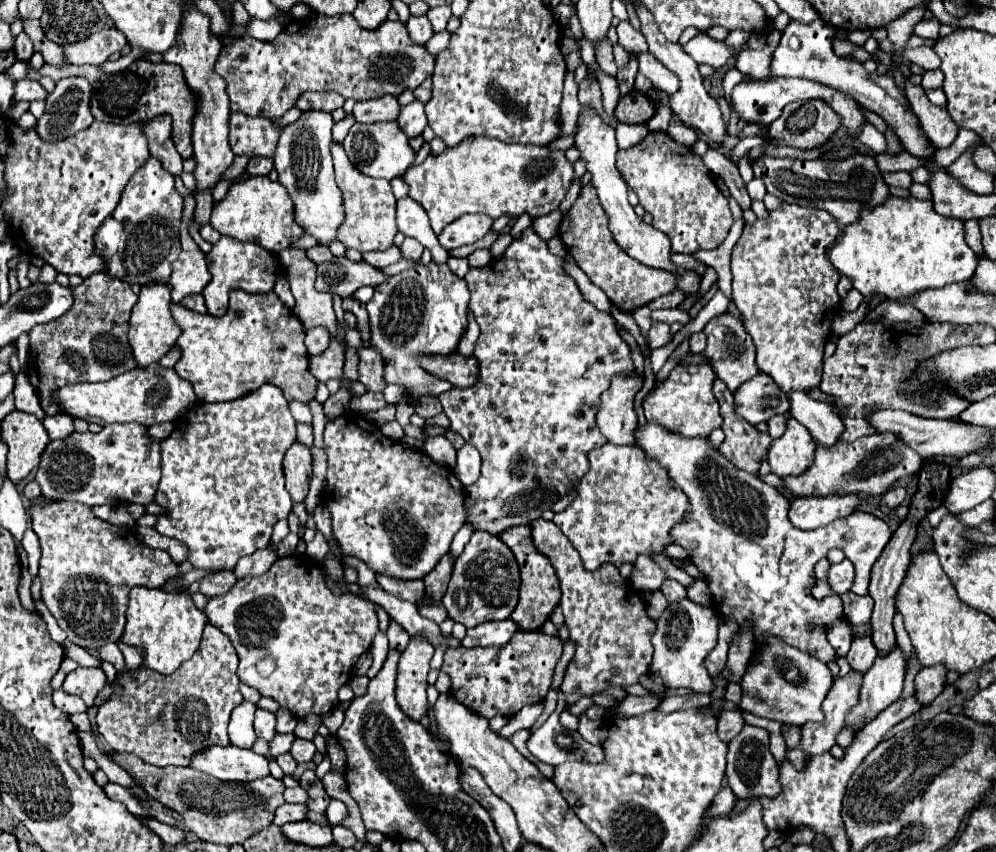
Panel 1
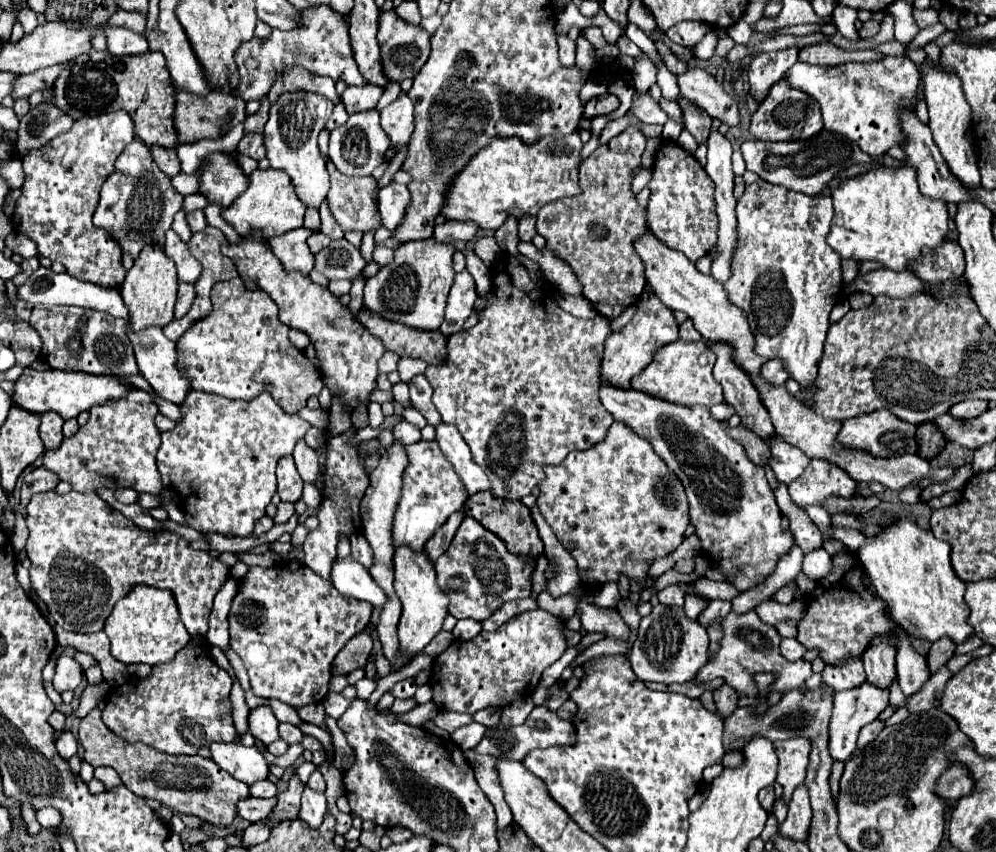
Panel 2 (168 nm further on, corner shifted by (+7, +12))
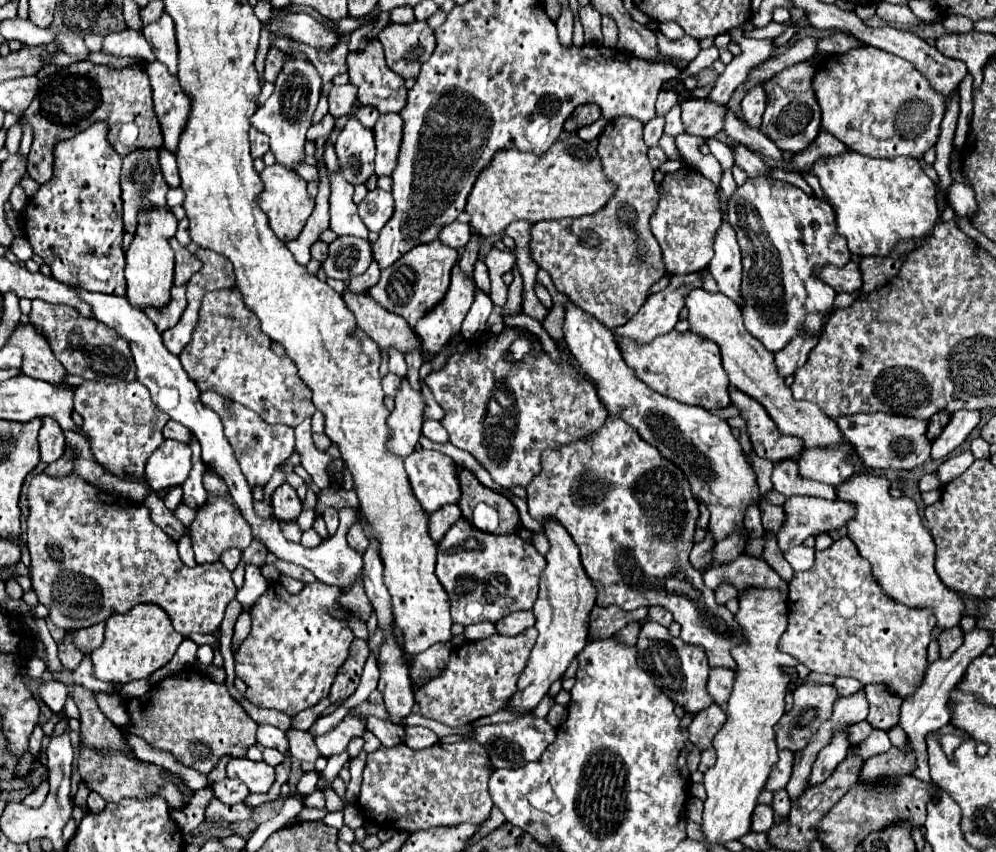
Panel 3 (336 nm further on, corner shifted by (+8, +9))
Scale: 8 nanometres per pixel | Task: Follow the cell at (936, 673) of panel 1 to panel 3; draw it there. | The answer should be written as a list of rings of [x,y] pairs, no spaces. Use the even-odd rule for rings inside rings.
[[[954,626],[952,630],[944,630],[938,636],[938,644],[940,644],[940,658],[950,658],[960,646],[962,646],[964,634],[960,626]]]

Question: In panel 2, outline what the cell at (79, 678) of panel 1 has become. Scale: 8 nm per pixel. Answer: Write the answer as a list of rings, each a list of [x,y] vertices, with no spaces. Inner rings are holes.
[[[59,657],[57,659],[57,665],[55,665],[53,687],[59,693],[63,693],[67,689],[75,689],[81,683],[83,675],[85,675],[83,667],[73,657]]]

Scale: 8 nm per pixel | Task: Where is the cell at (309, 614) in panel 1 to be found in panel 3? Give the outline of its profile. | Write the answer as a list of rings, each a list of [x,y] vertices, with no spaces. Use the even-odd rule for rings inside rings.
[[[320,580],[306,584],[300,594],[288,594],[284,586],[278,582],[270,584],[268,590],[258,598],[252,616],[252,632],[236,650],[236,676],[240,676],[246,684],[246,698],[258,708],[274,708],[278,712],[294,718],[298,712],[316,706],[322,698],[330,694],[332,682],[338,674],[338,668],[348,658],[348,648],[354,640],[350,628],[342,620],[334,620],[326,610],[342,608],[336,598],[342,594],[338,586],[328,586]]]

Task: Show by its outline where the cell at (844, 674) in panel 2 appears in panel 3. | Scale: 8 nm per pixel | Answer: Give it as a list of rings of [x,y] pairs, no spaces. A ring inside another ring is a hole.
[[[836,678],[834,688],[838,690],[838,694],[840,694],[840,696],[850,696],[850,694],[858,692],[858,690],[862,688],[862,684],[860,684],[860,682],[856,682],[854,678]]]

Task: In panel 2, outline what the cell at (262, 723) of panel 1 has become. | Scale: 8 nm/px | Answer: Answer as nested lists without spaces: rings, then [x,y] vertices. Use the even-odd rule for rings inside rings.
[[[257,707],[257,709],[251,709],[249,713],[249,729],[251,733],[263,741],[265,745],[273,743],[279,735],[277,735],[277,717],[273,715],[271,707]]]

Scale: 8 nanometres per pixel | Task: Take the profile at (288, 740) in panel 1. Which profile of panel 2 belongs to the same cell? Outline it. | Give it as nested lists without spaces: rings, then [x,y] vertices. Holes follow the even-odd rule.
[[[279,723],[279,737],[281,737],[283,741],[287,741],[289,745],[293,745],[293,743],[299,743],[299,741],[301,741],[303,733],[301,733],[299,727],[295,727],[295,725],[291,725],[291,723]]]

